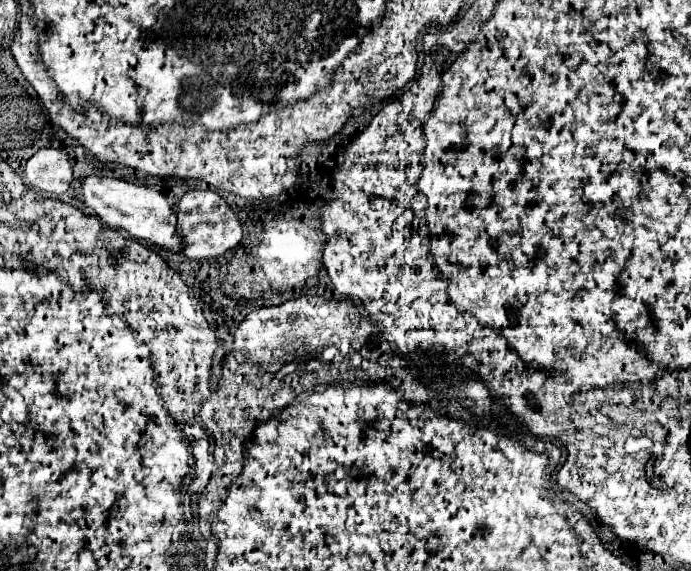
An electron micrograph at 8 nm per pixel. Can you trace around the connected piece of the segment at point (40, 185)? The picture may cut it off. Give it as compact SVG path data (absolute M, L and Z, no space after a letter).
M39 150L27 160L25 182L41 192L63 194L73 182L73 168L65 150Z

